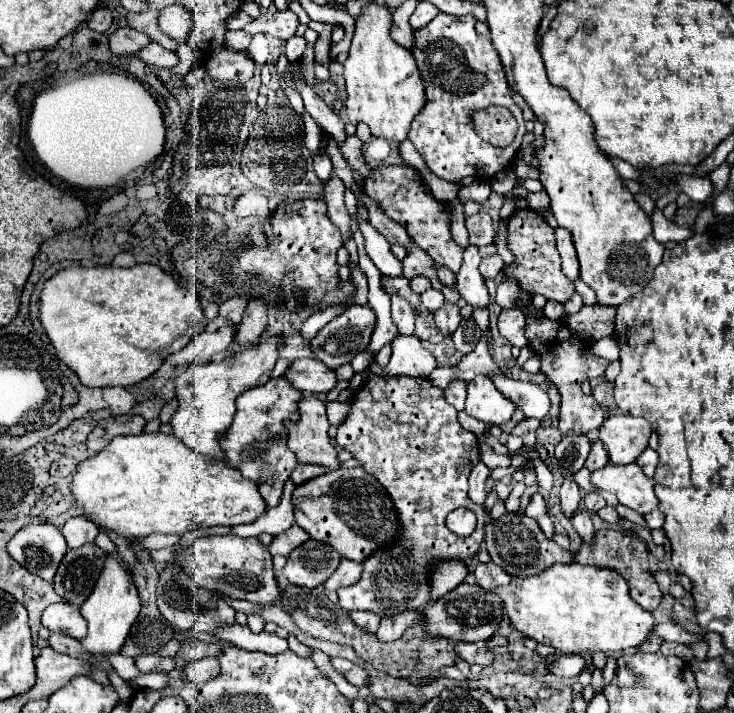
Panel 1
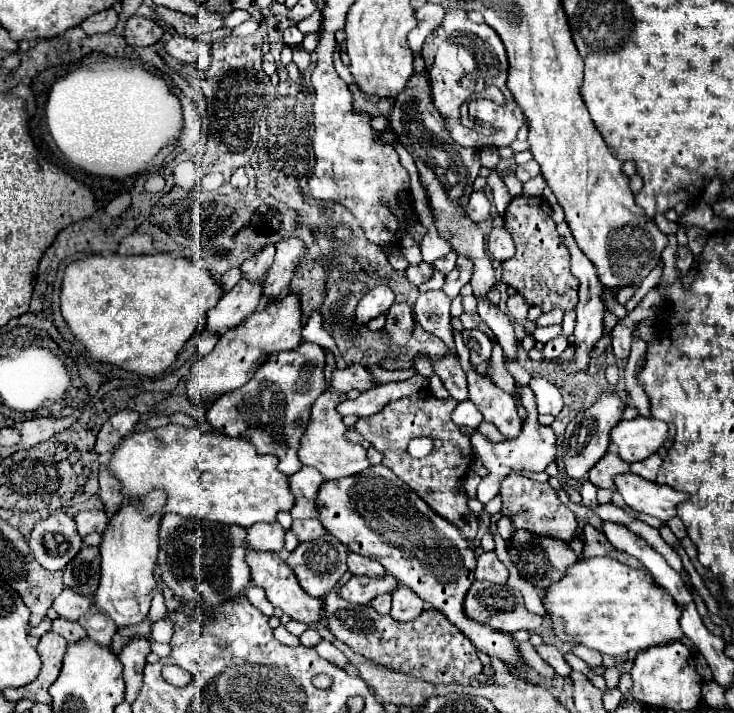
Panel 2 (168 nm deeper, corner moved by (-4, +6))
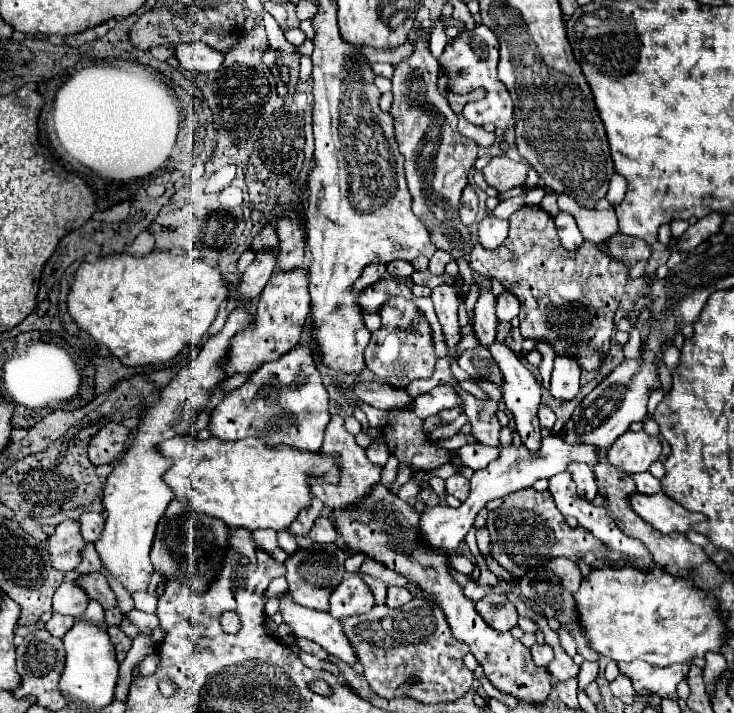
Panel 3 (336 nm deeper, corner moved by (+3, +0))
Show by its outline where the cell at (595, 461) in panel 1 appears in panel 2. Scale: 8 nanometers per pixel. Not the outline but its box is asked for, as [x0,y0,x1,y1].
[588,448,630,490]

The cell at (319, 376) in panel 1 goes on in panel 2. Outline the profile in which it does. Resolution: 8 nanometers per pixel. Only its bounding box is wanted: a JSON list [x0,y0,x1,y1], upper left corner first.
[330,364,374,392]

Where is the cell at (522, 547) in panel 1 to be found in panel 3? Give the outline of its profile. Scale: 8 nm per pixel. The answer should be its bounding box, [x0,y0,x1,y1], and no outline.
[519,560,599,660]

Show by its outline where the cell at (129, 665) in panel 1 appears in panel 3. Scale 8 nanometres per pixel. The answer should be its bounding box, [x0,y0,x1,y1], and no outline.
[53,582,89,618]

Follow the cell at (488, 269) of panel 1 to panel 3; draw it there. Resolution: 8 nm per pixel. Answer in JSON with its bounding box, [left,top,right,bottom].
[479,216,509,248]

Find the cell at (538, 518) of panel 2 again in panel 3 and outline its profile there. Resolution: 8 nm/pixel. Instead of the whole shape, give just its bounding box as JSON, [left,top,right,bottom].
[485,488,609,580]

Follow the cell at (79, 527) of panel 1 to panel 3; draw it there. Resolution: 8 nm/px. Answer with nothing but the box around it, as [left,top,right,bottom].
[81,512,105,542]

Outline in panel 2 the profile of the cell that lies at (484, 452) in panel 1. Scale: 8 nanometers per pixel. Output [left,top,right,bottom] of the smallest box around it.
[472,386,556,504]

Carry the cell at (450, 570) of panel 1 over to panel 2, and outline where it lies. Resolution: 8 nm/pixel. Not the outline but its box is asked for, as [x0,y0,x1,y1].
[316,464,520,662]

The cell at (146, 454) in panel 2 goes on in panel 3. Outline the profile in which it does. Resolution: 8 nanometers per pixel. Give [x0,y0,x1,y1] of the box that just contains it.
[159,436,339,530]

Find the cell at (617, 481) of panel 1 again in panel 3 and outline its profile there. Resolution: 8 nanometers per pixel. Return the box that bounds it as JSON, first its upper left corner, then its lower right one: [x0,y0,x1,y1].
[631,492,707,534]

